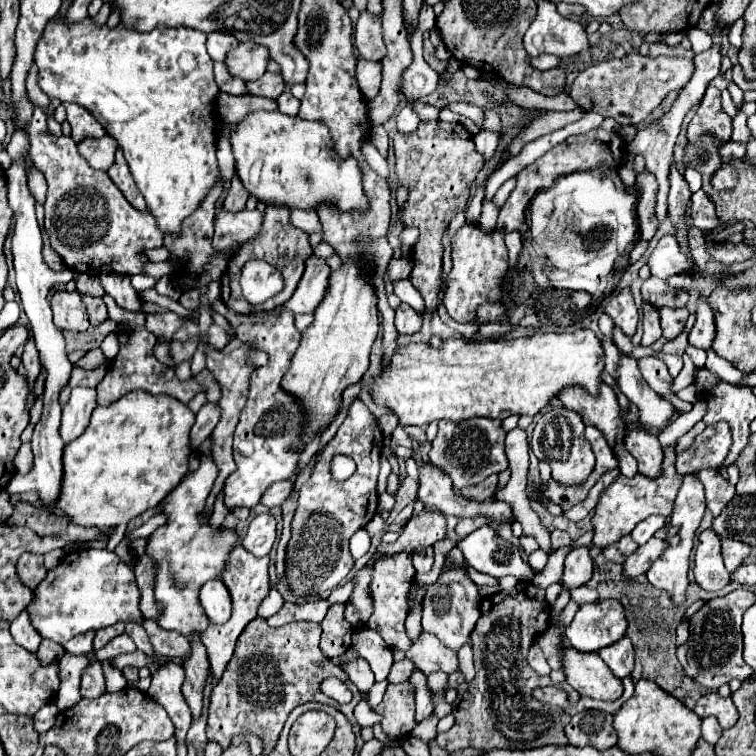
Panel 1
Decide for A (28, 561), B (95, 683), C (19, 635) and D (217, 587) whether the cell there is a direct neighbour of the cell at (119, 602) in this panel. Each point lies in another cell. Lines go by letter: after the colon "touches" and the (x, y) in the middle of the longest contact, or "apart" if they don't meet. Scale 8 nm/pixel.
A: touches (41, 581)
B: apart
C: touches (33, 626)
D: apart

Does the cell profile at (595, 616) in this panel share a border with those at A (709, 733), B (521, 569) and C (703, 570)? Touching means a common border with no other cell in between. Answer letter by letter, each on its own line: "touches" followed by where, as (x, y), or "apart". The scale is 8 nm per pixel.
A: apart
B: apart
C: apart

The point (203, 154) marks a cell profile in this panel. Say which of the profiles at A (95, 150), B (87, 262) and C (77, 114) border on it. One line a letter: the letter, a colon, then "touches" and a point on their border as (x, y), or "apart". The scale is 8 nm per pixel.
A: touches (114, 139)
B: touches (155, 223)
C: touches (90, 113)

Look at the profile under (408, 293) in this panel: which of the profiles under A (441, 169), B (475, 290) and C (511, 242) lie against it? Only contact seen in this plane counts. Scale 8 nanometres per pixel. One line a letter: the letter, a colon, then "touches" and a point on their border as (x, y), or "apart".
A: touches (419, 293)
B: apart
C: apart

